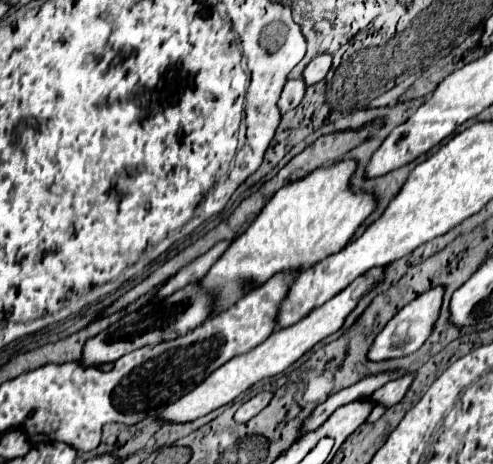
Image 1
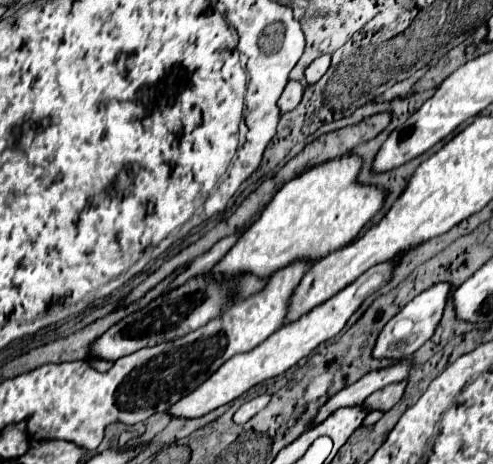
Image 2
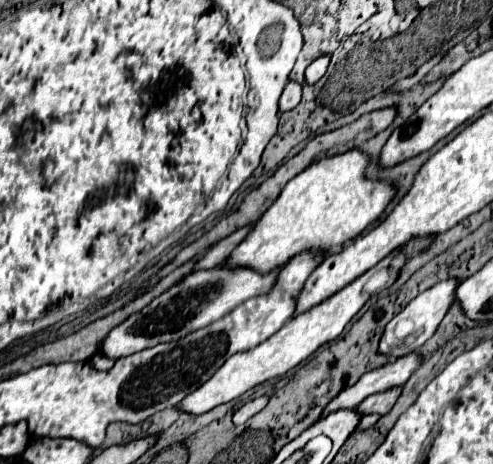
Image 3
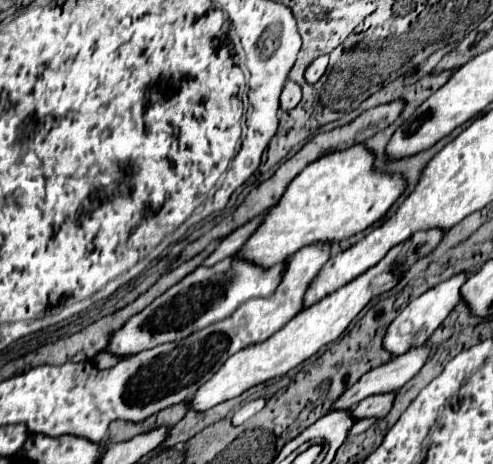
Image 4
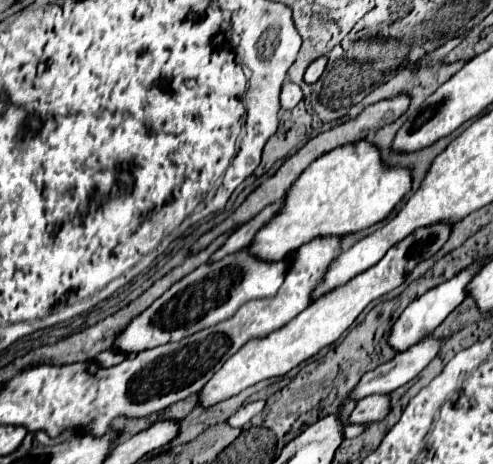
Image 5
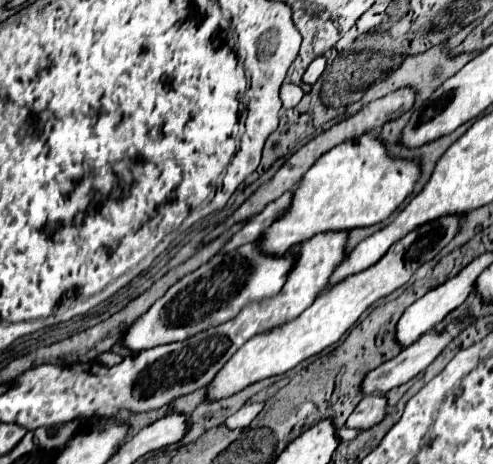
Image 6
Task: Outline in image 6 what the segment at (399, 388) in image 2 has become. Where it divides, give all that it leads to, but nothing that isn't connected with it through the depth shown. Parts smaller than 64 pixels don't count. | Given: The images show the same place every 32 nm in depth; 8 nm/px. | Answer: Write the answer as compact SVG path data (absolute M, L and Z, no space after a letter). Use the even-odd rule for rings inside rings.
M372 394L372 396L364 396L360 400L360 404L354 408L354 412L350 414L346 426L348 428L360 428L360 430L366 430L378 422L384 420L386 416L386 398L384 396L378 396L378 394Z

